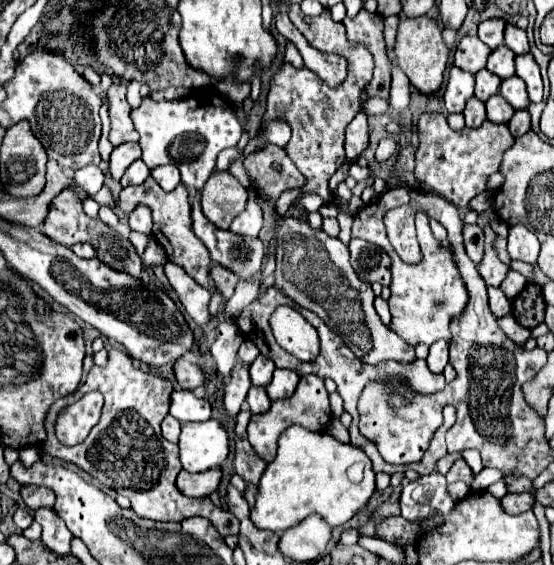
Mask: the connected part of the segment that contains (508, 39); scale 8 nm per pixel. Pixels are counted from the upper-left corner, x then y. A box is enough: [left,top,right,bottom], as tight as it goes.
[505,24,529,54]

